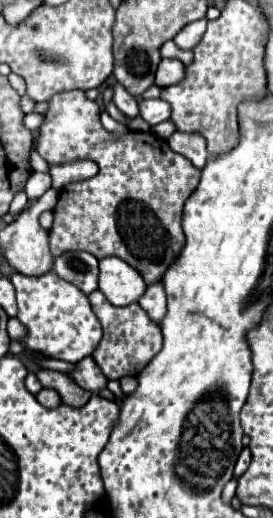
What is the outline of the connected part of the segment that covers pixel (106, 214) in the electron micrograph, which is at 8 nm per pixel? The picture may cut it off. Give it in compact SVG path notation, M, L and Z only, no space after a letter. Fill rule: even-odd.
M77 89L49 99L35 149L49 165L83 159L99 165L95 177L59 191L53 227L49 229L51 253L59 257L67 251L87 251L97 259L119 257L135 267L147 285L161 281L185 245L181 209L197 187L201 169L171 151L169 143L153 137L153 133L129 131L123 137L113 137L99 121L99 105Z

